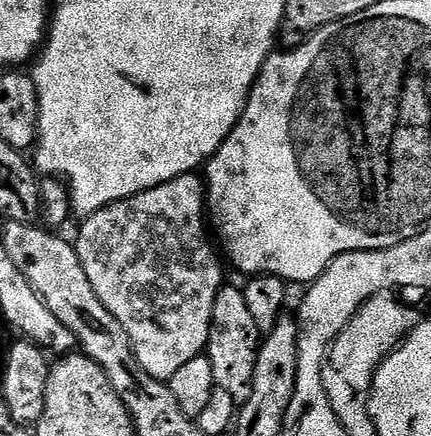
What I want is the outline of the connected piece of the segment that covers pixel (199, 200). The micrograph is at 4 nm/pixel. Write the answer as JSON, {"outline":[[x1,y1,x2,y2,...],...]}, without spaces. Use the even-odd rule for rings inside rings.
{"outline":[[190,174,108,204,103,210,84,217,82,224,85,225,75,239,79,262,83,262,87,279,95,286,95,294,99,294,99,302,115,314,115,322,119,322,127,333,131,350,135,350,135,358,139,358,139,366,156,380,169,381,183,365,191,362,191,358,202,355,209,347,215,298,226,280,221,269,222,257,219,252,217,257,209,241,206,216,204,179]]}

